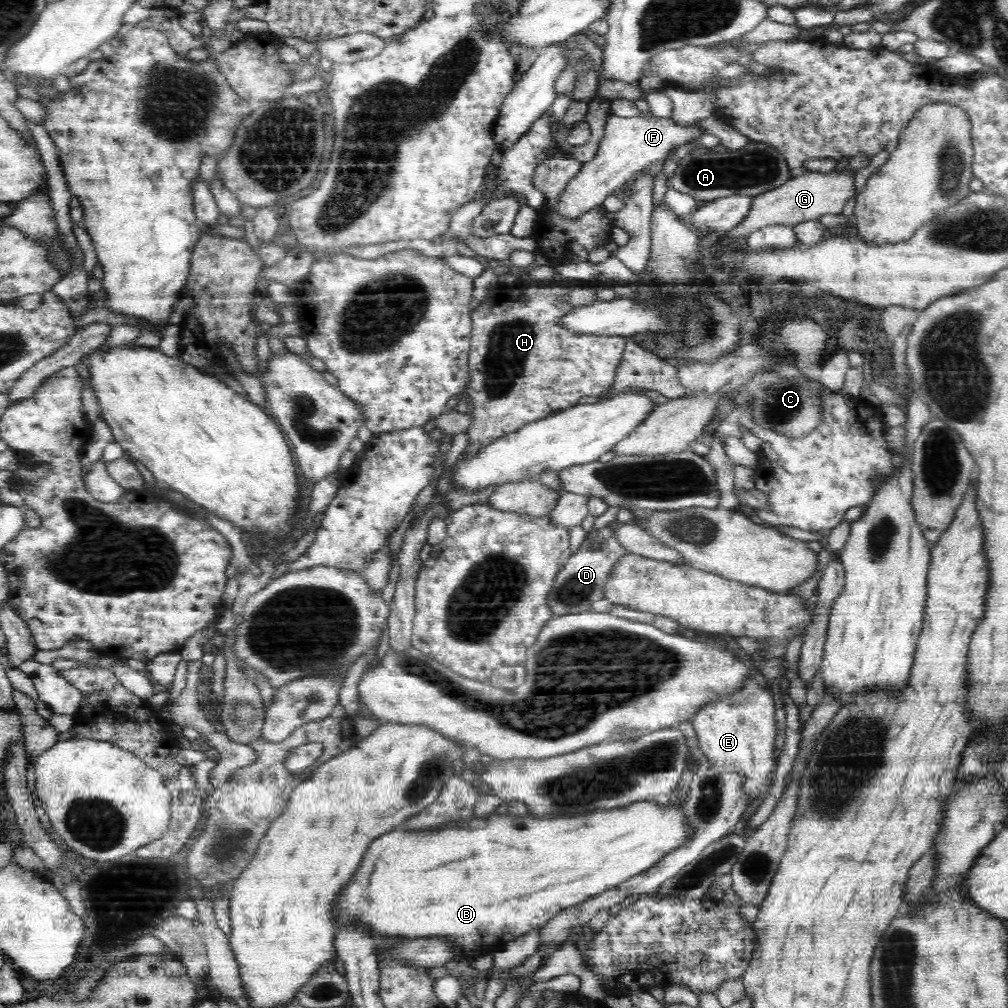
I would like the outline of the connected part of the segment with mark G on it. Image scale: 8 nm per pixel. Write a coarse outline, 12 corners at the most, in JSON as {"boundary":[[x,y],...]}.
{"boundary":[[808,171],[752,200],[726,240],[840,215],[852,174]]}

